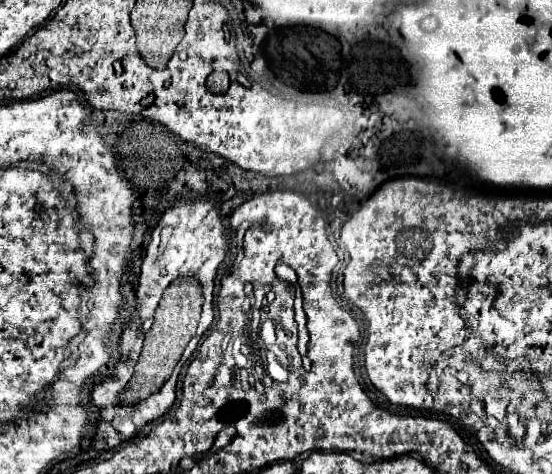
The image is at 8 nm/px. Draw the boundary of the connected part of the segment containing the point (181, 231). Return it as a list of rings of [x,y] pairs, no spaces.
[[[207,194],[197,196],[191,202],[177,202],[171,210],[165,212],[161,222],[151,234],[151,242],[147,248],[147,256],[141,264],[141,274],[139,274],[139,284],[135,298],[139,300],[161,300],[161,294],[165,288],[173,282],[177,282],[181,276],[191,276],[201,284],[205,302],[203,302],[203,312],[197,328],[197,336],[189,342],[183,362],[189,360],[189,356],[195,352],[199,338],[203,332],[209,328],[213,322],[213,280],[217,274],[219,264],[223,262],[227,252],[227,240],[223,234],[223,224],[217,214],[217,206],[209,200]]]

